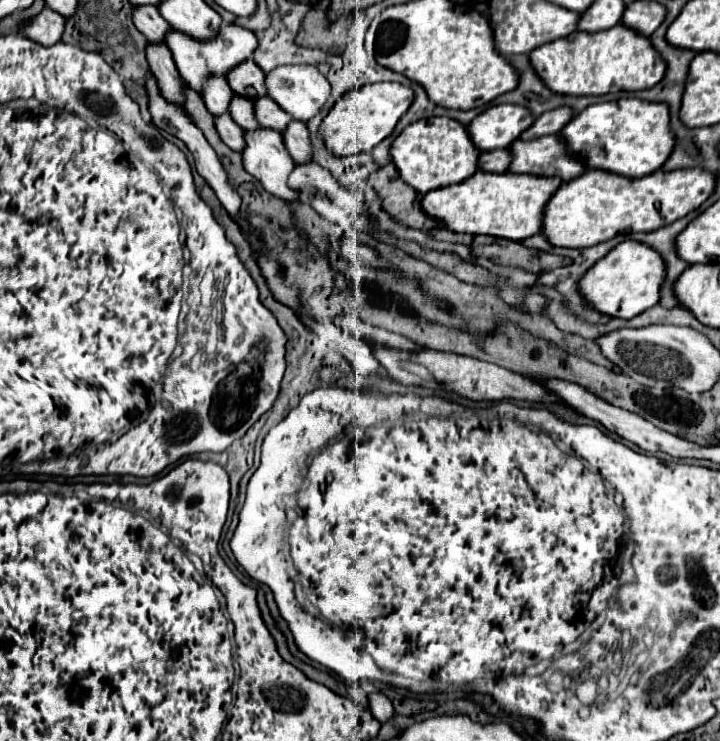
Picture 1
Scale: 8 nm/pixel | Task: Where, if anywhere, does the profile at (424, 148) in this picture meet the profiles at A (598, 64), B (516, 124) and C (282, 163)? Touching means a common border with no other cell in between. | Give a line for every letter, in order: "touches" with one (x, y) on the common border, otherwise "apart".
A: apart
B: touches (472, 140)
C: apart

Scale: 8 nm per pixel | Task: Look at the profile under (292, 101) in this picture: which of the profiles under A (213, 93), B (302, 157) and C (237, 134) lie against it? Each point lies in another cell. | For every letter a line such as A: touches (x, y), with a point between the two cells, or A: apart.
A: apart
B: touches (299, 120)
C: apart

